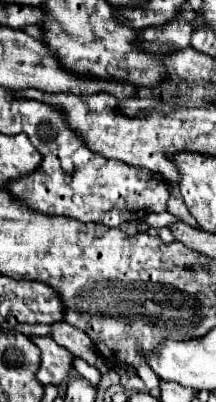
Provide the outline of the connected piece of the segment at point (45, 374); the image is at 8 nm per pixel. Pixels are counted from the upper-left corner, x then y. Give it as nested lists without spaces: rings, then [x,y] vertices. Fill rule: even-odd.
[[[30,337],[42,351],[42,365],[36,373],[42,385],[62,385],[74,367],[74,357],[52,337]]]

